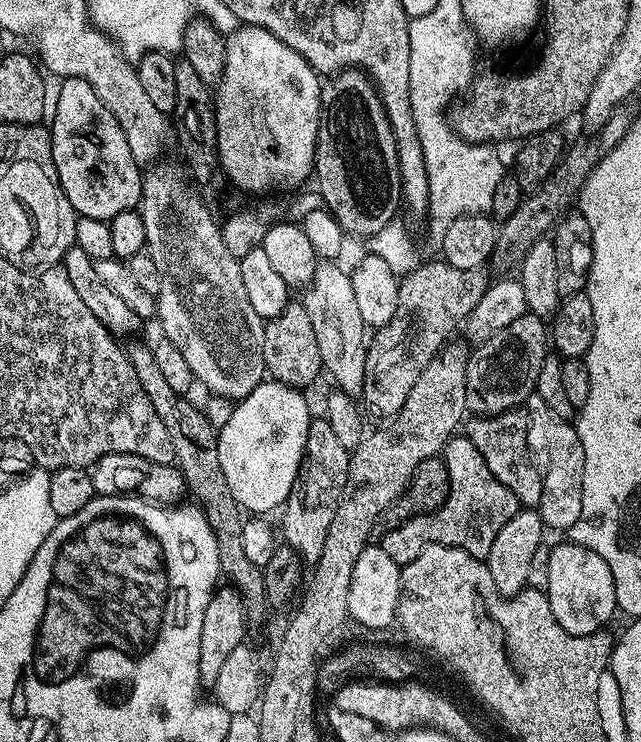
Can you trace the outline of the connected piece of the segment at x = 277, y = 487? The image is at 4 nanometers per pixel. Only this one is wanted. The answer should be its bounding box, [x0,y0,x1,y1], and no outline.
[216,378,314,514]

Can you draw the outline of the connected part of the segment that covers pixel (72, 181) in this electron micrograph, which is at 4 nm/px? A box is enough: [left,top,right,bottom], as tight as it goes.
[50,78,142,220]

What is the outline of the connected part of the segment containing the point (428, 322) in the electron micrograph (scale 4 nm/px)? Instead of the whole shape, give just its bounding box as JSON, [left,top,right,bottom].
[363,258,490,418]

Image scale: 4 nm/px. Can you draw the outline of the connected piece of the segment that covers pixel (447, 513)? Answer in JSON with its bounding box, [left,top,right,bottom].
[378,435,522,566]

